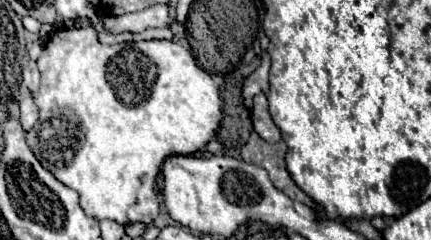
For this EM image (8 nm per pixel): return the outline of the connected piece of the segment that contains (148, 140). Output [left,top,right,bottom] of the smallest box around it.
[27,26,221,224]

